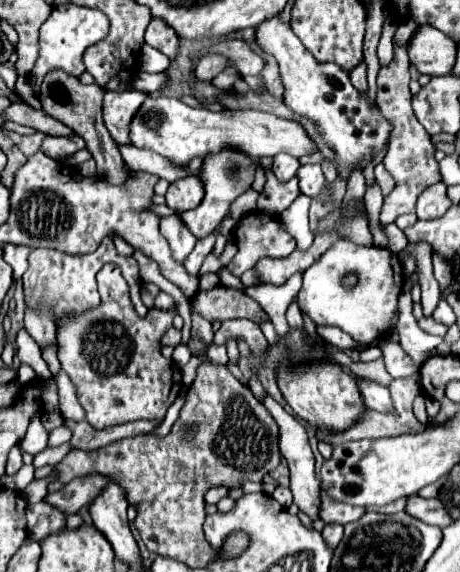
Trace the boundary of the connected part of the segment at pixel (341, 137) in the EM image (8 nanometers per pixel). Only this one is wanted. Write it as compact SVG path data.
M270 18L270 20L262 22L258 26L256 38L258 38L260 48L264 52L272 54L280 64L280 76L282 76L282 84L284 84L284 104L288 106L288 110L294 114L300 114L302 118L308 118L314 124L316 134L322 138L322 142L334 152L338 178L348 180L356 168L366 170L366 166L374 160L374 156L384 150L384 146L392 134L392 124L382 116L382 112L378 112L378 104L372 104L368 100L368 92L356 90L350 82L350 74L342 72L342 68L338 68L338 64L318 64L318 60L314 60L314 56L310 56L310 52L306 52L306 48L302 48L302 42L298 40L298 36L294 36L292 28L282 24L280 18Z

